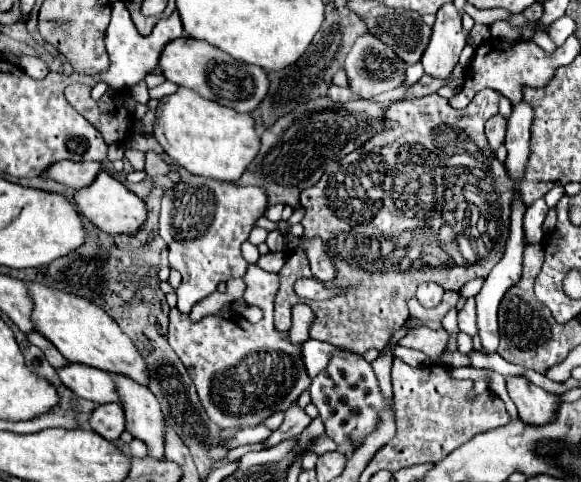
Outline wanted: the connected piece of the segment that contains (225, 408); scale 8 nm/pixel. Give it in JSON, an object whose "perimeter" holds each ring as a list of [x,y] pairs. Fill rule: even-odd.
{"perimeter":[[[249,265],[247,275],[243,277],[243,280],[246,283],[243,295],[245,301],[263,311],[263,319],[257,325],[247,323],[247,319],[237,317],[237,313],[219,311],[215,315],[201,319],[199,323],[191,323],[189,317],[181,313],[179,309],[171,309],[169,313],[169,345],[187,367],[197,387],[199,401],[203,409],[207,411],[207,417],[221,429],[253,427],[253,425],[263,423],[267,417],[271,417],[277,411],[287,411],[311,383],[307,373],[303,373],[303,363],[299,359],[299,345],[287,343],[285,333],[279,333],[273,327],[273,297],[275,297],[275,291],[279,289],[277,273],[263,271],[257,265]]]}

